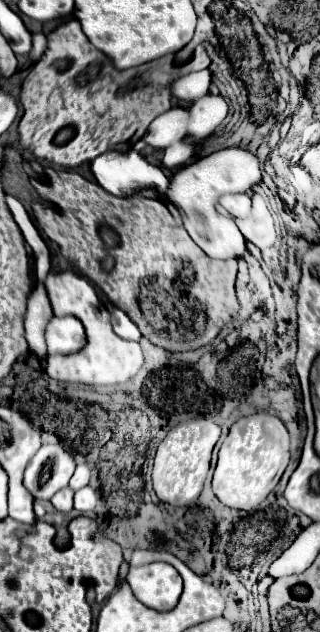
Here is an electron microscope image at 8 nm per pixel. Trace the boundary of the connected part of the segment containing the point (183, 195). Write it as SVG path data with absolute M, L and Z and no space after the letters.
M232 147L232 149L222 149L212 155L206 155L192 165L180 167L170 179L166 195L182 213L184 227L194 239L194 243L208 257L242 259L246 253L246 239L234 221L230 221L228 217L216 211L216 205L224 193L242 193L244 189L252 189L252 185L260 183L260 179L262 179L262 171L256 155Z

